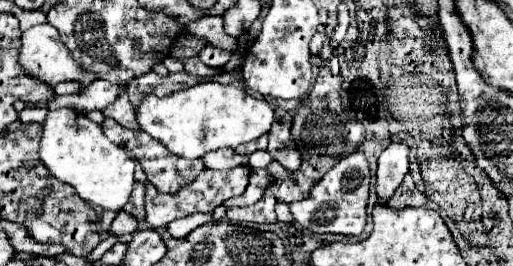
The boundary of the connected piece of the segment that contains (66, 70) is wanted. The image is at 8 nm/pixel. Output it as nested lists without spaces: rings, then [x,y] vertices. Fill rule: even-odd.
[[[49,23],[45,25],[35,25],[31,29],[27,29],[21,35],[21,55],[19,55],[19,63],[21,67],[37,77],[37,79],[45,79],[45,83],[49,83],[51,87],[59,81],[81,81],[83,85],[89,85],[93,81],[93,77],[89,77],[85,71],[81,71],[79,63],[75,63],[67,51],[67,47],[61,43],[59,33],[55,27],[51,27]]]

